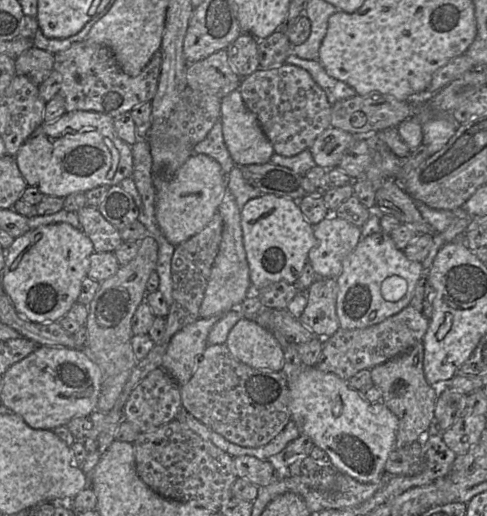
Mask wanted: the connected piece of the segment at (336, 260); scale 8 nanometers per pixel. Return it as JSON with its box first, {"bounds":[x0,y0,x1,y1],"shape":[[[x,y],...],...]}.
{"bounds":[308,214,362,279],"shape":[[[332,214],[313,225],[313,233],[315,245],[308,253],[308,262],[319,278],[337,279],[344,258],[362,239],[360,227]]]}

